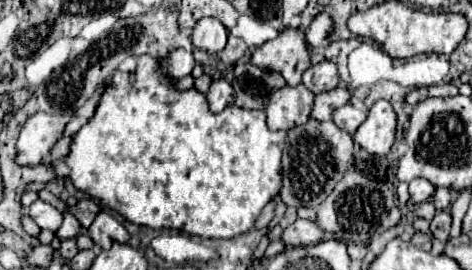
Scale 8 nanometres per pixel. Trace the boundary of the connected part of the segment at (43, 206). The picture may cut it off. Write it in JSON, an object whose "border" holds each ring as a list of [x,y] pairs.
{"border":[[[37,199],[31,207],[29,207],[29,215],[31,219],[41,227],[41,229],[49,229],[49,231],[57,231],[61,227],[63,215],[61,211],[57,211],[51,203],[45,203],[41,199]]]}

